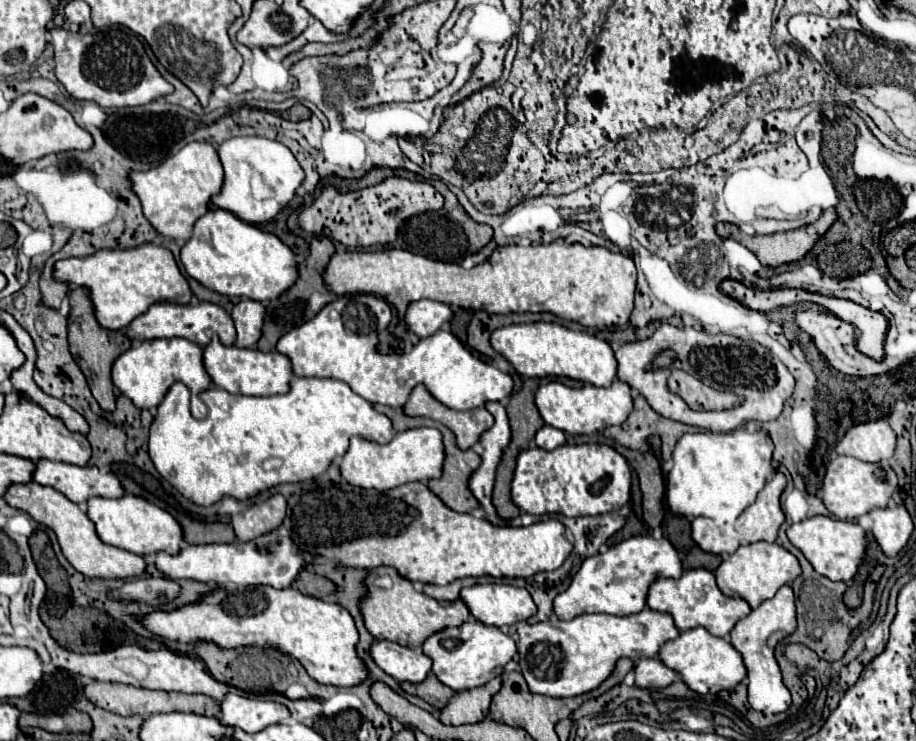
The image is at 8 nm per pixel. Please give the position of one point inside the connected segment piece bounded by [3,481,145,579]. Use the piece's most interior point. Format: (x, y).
(82, 548)

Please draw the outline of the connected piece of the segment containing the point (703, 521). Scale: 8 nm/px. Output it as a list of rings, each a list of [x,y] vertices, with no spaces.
[[[775,473],[775,477],[759,491],[757,499],[733,521],[733,523],[725,523],[719,525],[713,519],[707,517],[697,517],[691,521],[691,537],[693,541],[707,553],[715,553],[715,555],[723,555],[723,553],[733,553],[739,545],[749,545],[755,541],[767,541],[773,543],[777,539],[777,531],[781,527],[781,523],[785,521],[785,515],[781,511],[779,505],[779,497],[783,493],[787,485],[787,479],[783,473]]]

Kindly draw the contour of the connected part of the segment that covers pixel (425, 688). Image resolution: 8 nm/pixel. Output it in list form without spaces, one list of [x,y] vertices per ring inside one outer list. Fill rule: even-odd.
[[[427,675],[427,679],[425,679],[423,683],[417,683],[417,685],[401,683],[401,689],[407,691],[407,693],[415,693],[417,697],[427,697],[427,699],[429,699],[429,697],[435,697],[437,701],[431,699],[429,703],[433,703],[433,705],[437,705],[437,707],[443,707],[445,701],[455,695],[455,691],[449,689],[447,685],[443,685],[435,675]],[[439,697],[445,697],[445,699],[439,699]]]

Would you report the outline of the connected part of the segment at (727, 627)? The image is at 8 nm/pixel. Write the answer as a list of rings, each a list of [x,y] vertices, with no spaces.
[[[707,569],[685,571],[683,577],[679,579],[655,579],[655,583],[649,587],[647,605],[653,611],[669,613],[679,631],[705,627],[711,635],[723,637],[723,639],[727,639],[729,631],[735,627],[739,619],[751,613],[751,607],[743,599],[733,599],[721,593],[715,583],[715,575]]]

